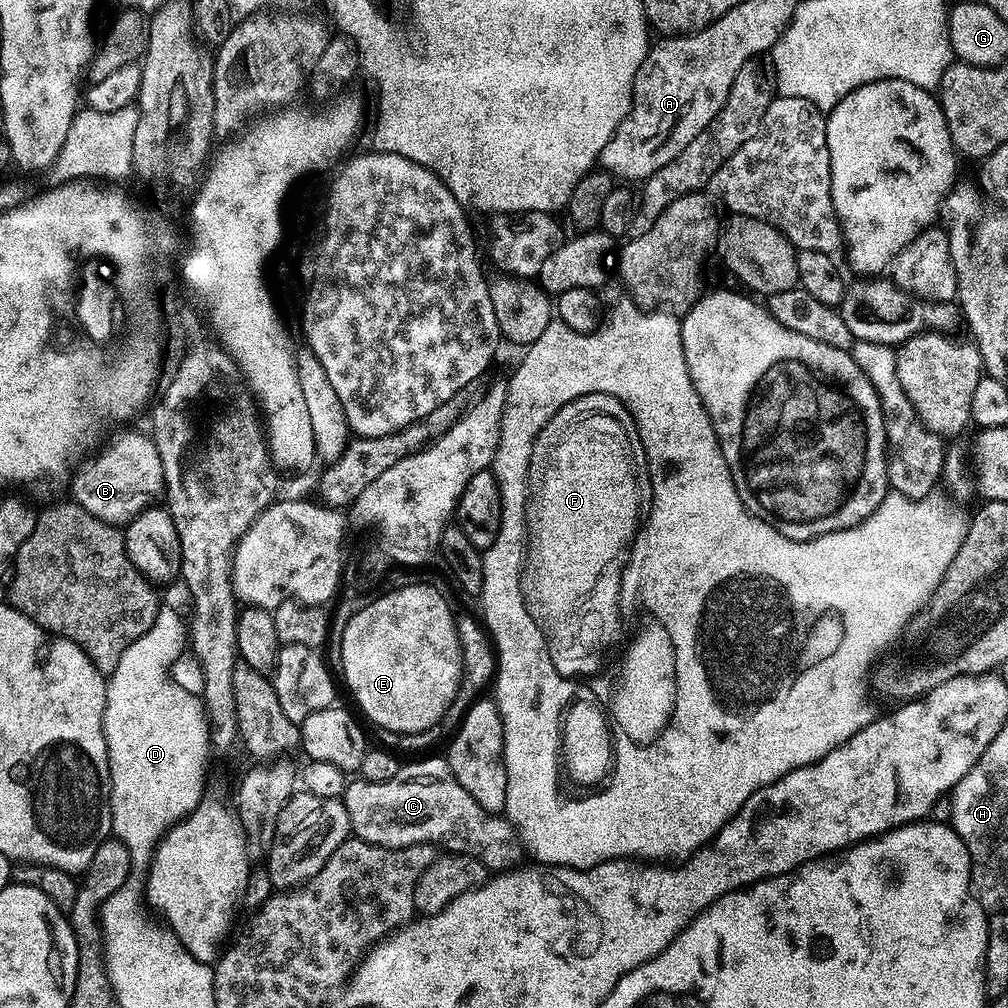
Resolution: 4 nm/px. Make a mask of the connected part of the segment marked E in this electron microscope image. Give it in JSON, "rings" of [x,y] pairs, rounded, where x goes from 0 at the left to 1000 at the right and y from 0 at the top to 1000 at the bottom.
{"rings":[[[418,577],[413,580],[403,580],[398,583],[382,585],[383,587],[374,590],[367,597],[367,601],[351,609],[343,621],[342,628],[339,630],[339,647],[335,654],[335,659],[341,662],[341,679],[349,686],[349,690],[353,693],[355,701],[361,705],[360,713],[366,714],[369,718],[374,718],[374,723],[383,725],[397,726],[399,729],[415,728],[425,723],[432,723],[432,718],[439,715],[444,707],[444,701],[450,696],[452,686],[456,683],[456,674],[460,668],[460,653],[456,644],[456,634],[452,624],[452,613],[450,603],[444,600],[444,595],[433,583],[428,583],[424,577]]]}

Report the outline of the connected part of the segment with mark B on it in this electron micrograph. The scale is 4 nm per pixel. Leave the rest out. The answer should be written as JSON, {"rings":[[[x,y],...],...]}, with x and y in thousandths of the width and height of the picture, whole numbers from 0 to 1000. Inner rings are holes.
{"rings":[[[129,429],[111,439],[91,460],[80,464],[71,478],[71,494],[99,517],[123,524],[164,491],[165,481],[164,463],[153,438],[144,430]]]}

